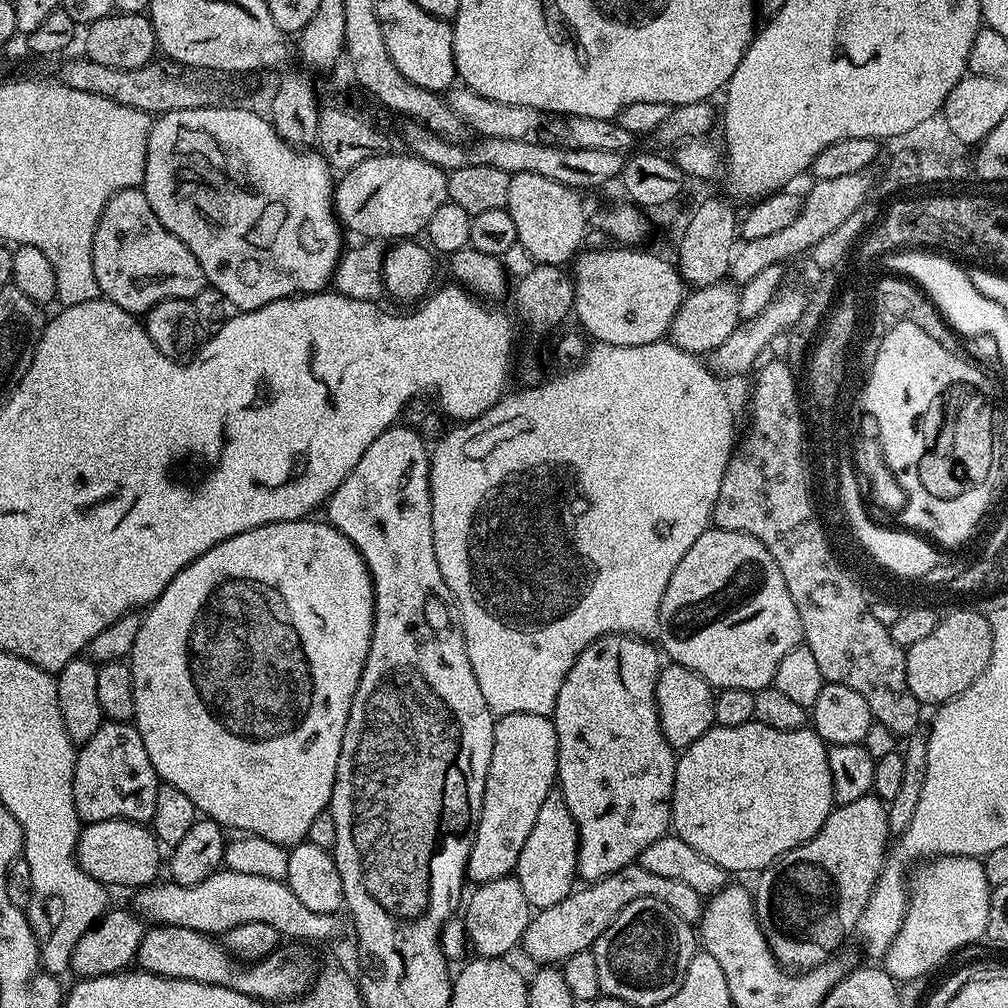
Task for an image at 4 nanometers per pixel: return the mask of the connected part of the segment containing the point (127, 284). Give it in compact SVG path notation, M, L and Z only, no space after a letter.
M140 188L118 190L106 202L100 215L98 226L94 230L94 278L98 278L98 286L103 299L113 300L122 310L133 314L147 313L163 300L191 300L206 287L202 274L202 266L198 266L198 258L190 254L190 250L181 240L174 238L162 222L158 222L158 214L150 210L150 202L146 202L146 194Z

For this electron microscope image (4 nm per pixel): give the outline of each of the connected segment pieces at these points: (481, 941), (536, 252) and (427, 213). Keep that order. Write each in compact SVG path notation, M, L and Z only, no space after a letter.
M515 875L503 876L502 878L494 878L485 884L477 884L471 889L471 892L467 897L466 907L463 909L463 912L465 912L462 912L464 929L468 932L468 942L471 951L475 953L477 957L507 957L509 955L507 952L510 951L515 944L517 947L517 945L523 941L526 926L530 923L530 921L532 921L532 917L534 915L534 910L526 902L526 893L522 890L522 882L518 882Z
M511 173L507 210L514 218L514 230L518 230L516 243L533 256L536 264L564 266L581 251L590 225L580 196L577 189L554 182L554 178L542 178L542 174Z
M411 154L366 158L366 162L343 173L334 184L336 219L360 238L403 242L427 229L438 206L449 203L448 173Z

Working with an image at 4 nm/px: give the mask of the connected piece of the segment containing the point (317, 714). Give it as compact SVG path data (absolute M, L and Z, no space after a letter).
M316 518L283 520L282 522L274 522L266 526L258 526L246 534L238 534L234 538L230 538L210 550L206 550L206 554L202 554L194 562L190 562L190 566L183 568L170 582L170 586L166 586L166 590L162 590L159 598L143 613L137 640L133 644L130 655L132 681L134 682L134 714L132 715L132 720L136 725L138 734L142 734L142 742L146 745L146 754L150 754L150 762L154 762L156 775L160 777L163 783L182 790L182 794L186 794L186 798L190 798L190 802L194 802L197 813L203 814L209 820L218 822L221 828L225 830L236 828L232 830L249 836L270 838L270 842L285 846L295 846L301 843L307 837L310 826L314 823L314 818L318 818L318 814L326 811L332 803L332 791L334 790L336 771L338 770L338 754L342 750L342 734L346 730L346 722L350 714L352 699L358 690L358 682L362 678L362 670L364 669L364 663L370 650L375 605L376 599L374 598L374 590L372 589L372 576L368 572L368 567L364 565L360 551L342 533L333 528L331 524L327 522L319 524Z

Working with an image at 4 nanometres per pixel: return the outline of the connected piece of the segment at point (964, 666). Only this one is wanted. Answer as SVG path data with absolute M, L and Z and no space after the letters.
M964 608L940 619L932 633L906 650L906 682L921 705L939 706L952 700L979 678L990 662L992 627L985 613Z

